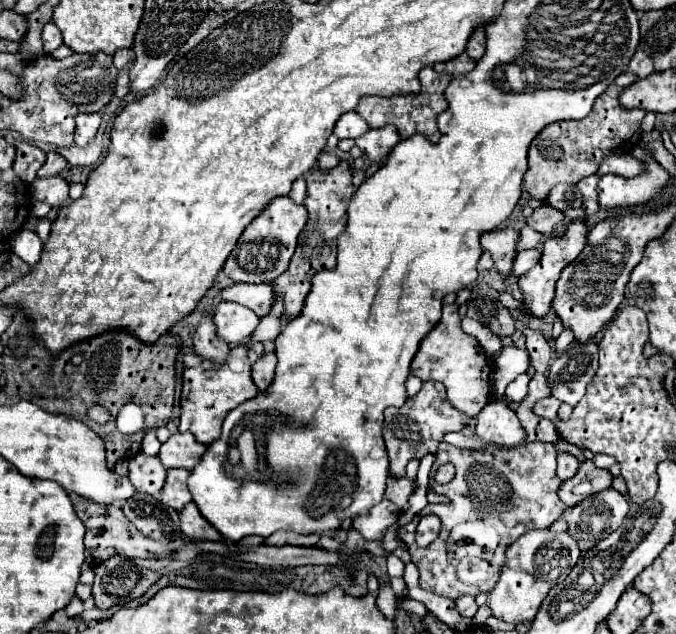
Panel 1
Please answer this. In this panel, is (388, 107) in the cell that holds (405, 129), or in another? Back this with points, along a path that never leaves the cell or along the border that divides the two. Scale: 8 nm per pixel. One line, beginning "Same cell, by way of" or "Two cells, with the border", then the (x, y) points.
Same cell, by way of (394, 119)

